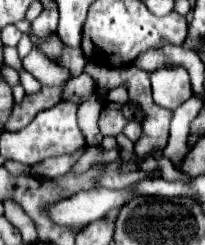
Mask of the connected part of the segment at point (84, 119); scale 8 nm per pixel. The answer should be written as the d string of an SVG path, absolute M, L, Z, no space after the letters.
M98 93L92 94L86 102L78 108L78 124L86 138L87 145L99 144L103 136L98 129L99 116L102 110L102 97Z

